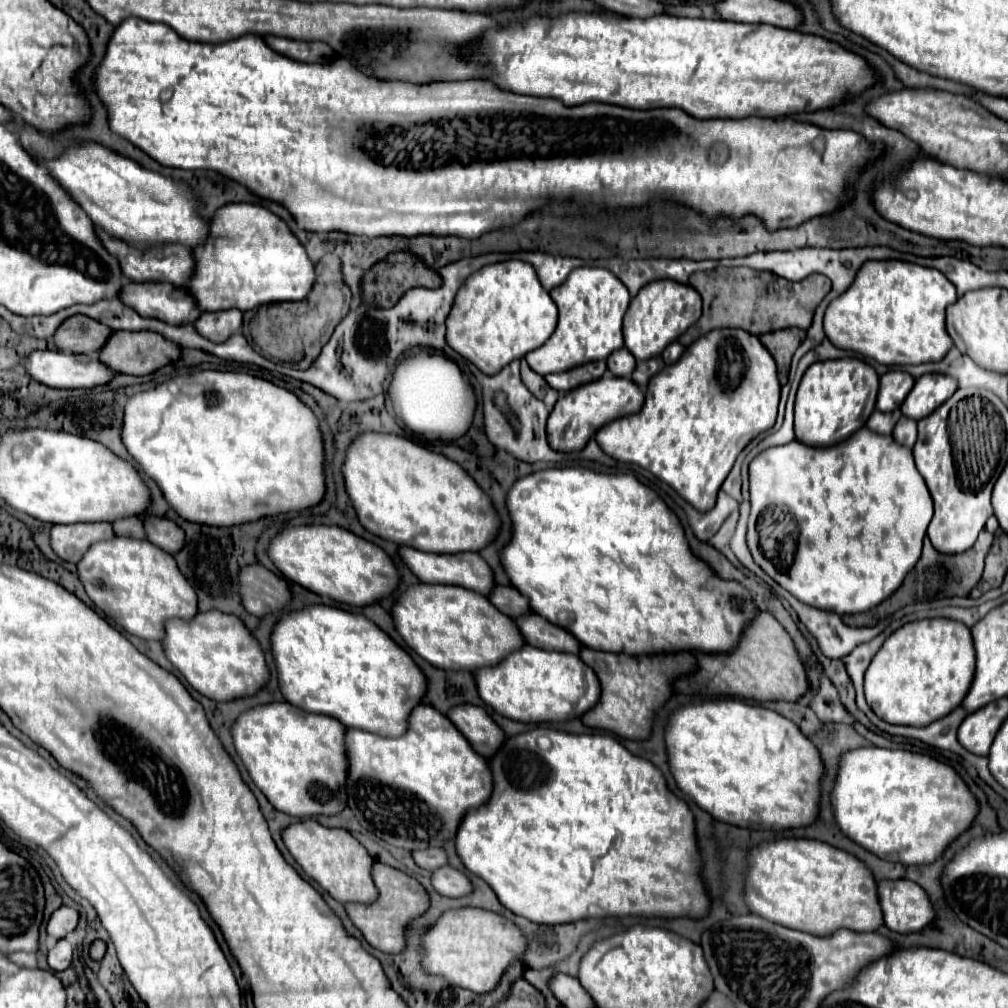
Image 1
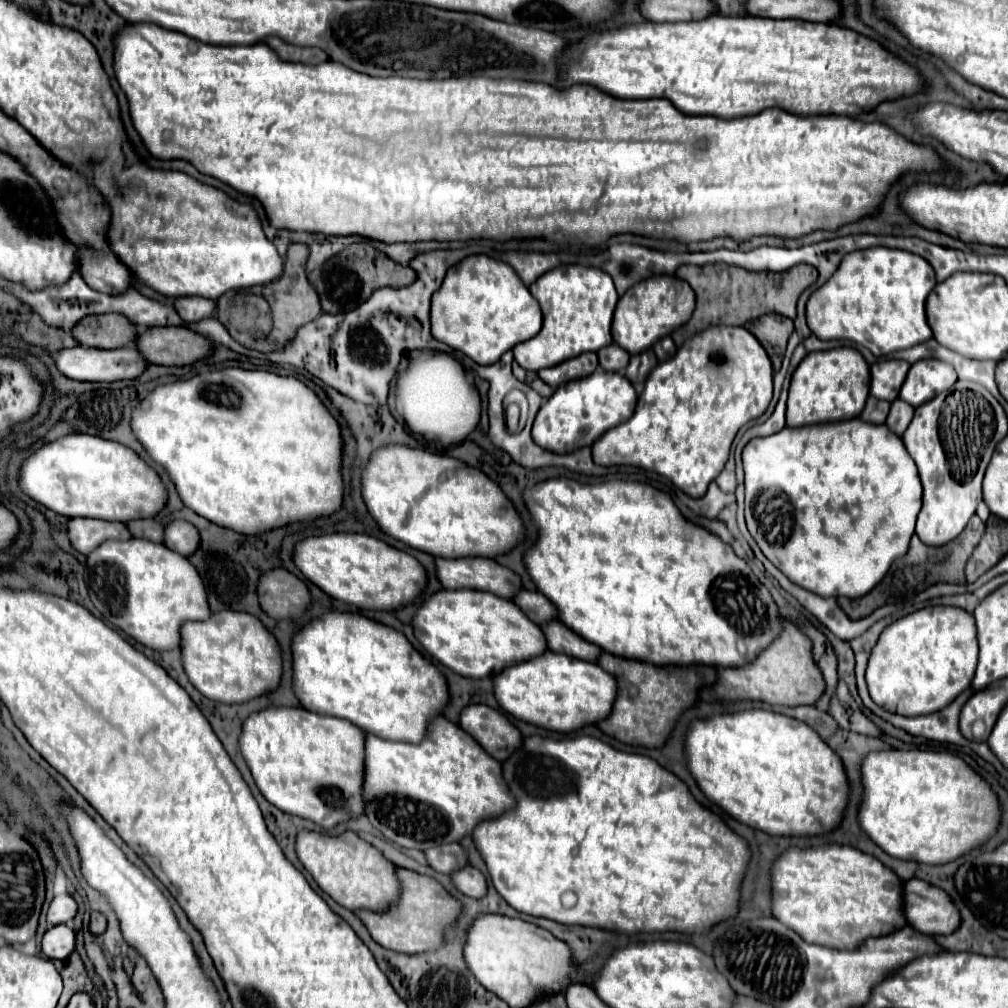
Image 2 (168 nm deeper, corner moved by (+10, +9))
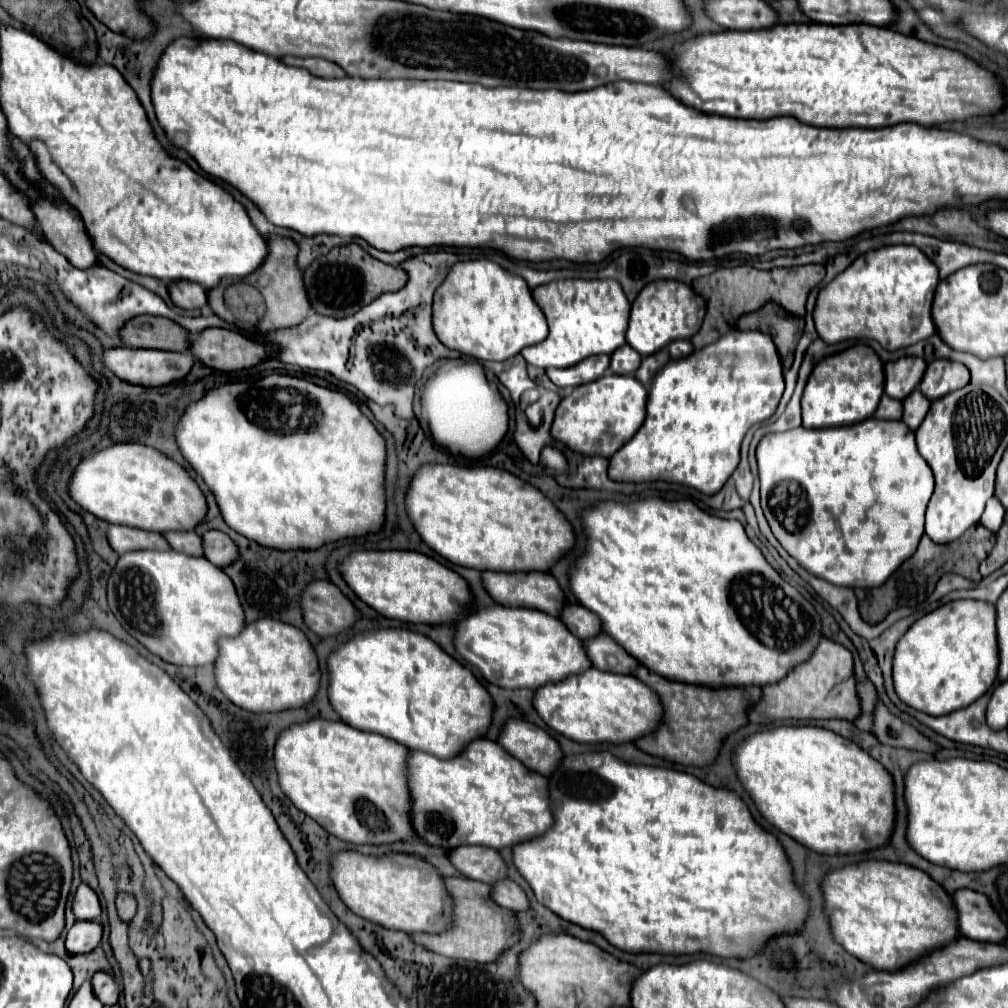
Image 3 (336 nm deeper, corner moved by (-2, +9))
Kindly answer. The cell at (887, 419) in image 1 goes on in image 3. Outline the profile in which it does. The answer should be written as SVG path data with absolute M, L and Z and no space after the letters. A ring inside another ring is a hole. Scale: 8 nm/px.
M882 395L874 417L876 419L902 419L902 401L892 399L888 395Z

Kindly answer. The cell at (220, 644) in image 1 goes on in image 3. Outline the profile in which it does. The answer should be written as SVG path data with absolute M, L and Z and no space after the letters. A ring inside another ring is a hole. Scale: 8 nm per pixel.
M268 617L246 625L238 637L220 639L220 657L214 665L214 673L222 693L234 705L252 713L278 713L284 709L306 707L320 689L320 665L308 637L300 629Z

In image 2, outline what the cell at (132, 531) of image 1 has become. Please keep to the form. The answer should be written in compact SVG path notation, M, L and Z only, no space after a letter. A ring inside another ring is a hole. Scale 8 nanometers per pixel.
M156 519L128 521L126 527L128 527L128 531L134 537L142 537L142 539L148 539L148 541L154 541L154 543L162 543L162 529L164 529L164 525L160 521L156 521Z

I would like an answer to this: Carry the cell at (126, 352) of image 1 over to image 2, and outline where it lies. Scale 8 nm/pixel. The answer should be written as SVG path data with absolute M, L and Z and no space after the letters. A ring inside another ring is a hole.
M150 327L134 339L134 347L152 365L190 365L212 351L212 343L186 327Z

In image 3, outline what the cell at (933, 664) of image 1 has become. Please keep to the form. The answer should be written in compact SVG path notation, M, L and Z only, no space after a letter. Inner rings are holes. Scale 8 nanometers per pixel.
M976 599L950 601L918 619L912 629L904 633L900 645L896 645L894 687L898 697L918 711L932 715L952 713L952 709L962 709L980 699L992 687L996 681L996 661L1000 661L996 653L996 607Z

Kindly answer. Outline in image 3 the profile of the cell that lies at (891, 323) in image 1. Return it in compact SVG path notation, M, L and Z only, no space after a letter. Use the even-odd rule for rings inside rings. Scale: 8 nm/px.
M888 245L860 255L848 269L820 289L814 323L828 345L846 339L874 339L896 351L936 333L930 309L938 285L936 265L914 245Z

